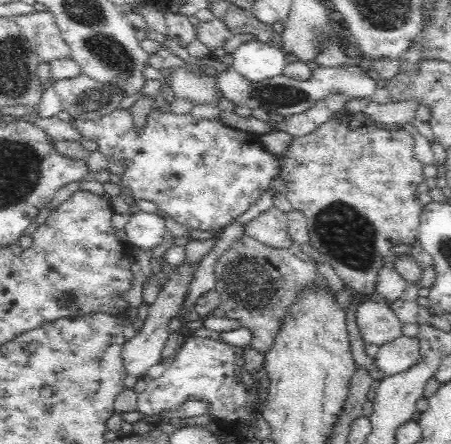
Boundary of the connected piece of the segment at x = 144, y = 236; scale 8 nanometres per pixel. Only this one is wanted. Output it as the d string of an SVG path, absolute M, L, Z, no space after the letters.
M135 212L125 225L129 245L150 251L159 245L166 233L166 224L157 214Z

